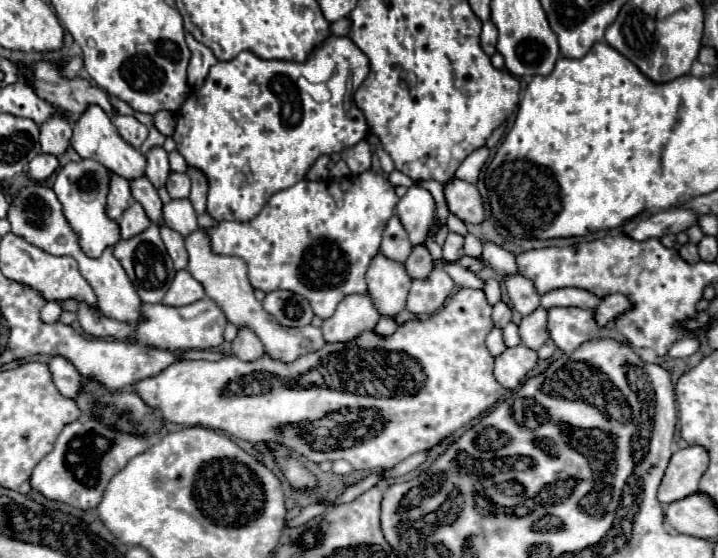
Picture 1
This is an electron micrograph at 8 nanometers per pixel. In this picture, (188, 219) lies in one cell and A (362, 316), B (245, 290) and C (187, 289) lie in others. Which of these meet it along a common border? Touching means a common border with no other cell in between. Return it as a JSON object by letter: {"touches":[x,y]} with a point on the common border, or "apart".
{"A":"apart","B":{"touches":[192,232]},"C":"apart"}

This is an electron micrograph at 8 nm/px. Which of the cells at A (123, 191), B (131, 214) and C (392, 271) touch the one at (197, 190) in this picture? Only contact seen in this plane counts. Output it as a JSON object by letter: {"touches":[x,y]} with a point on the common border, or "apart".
{"A":"apart","B":"apart","C":"apart"}

